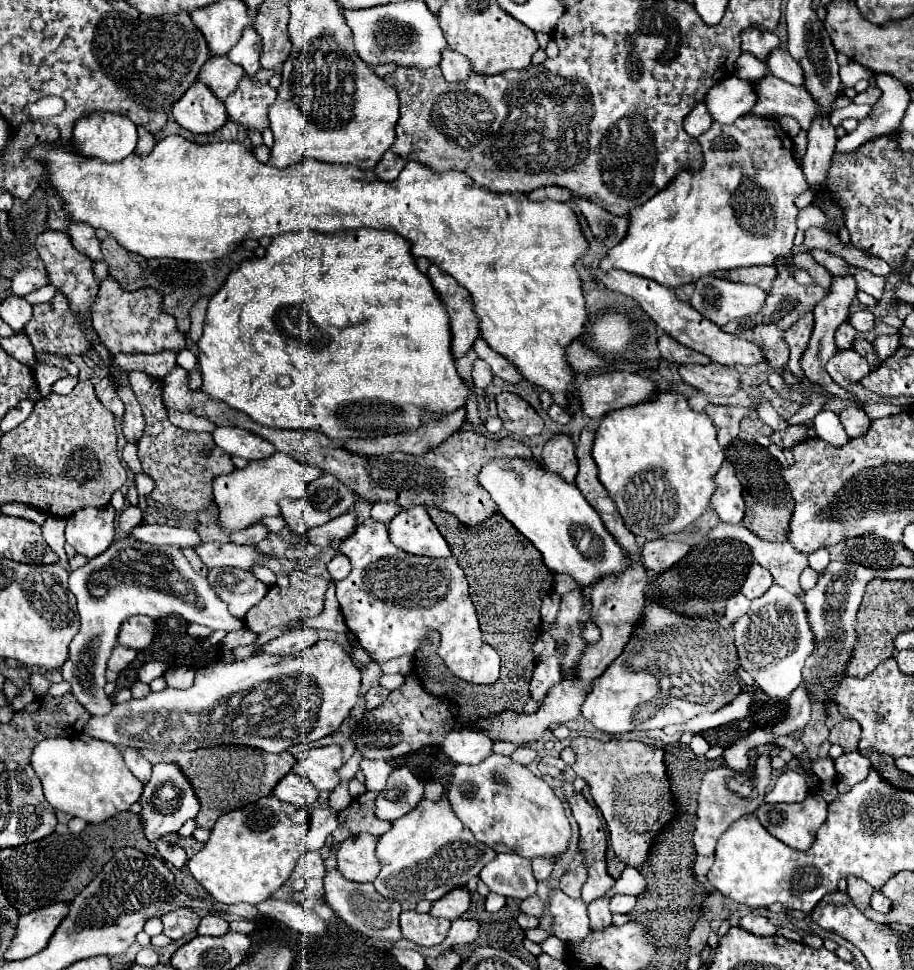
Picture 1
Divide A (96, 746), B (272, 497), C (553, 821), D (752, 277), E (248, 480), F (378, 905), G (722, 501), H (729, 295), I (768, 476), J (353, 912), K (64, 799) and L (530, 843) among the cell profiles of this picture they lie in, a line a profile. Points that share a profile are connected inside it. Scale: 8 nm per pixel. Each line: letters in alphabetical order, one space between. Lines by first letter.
A K
B E
C L
D
F J
G
H
I

